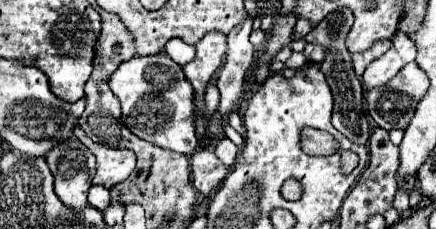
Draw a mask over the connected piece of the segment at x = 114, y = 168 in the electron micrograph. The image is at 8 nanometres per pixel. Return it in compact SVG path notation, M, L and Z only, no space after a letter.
M75 126L73 134L93 152L95 160L97 160L97 168L95 168L95 176L93 176L93 184L101 184L105 188L113 188L115 184L123 182L129 172L133 172L133 164L135 164L135 156L129 150L117 150L117 148L103 148L99 144L93 144L93 140L89 140L89 136L85 136L85 132Z

